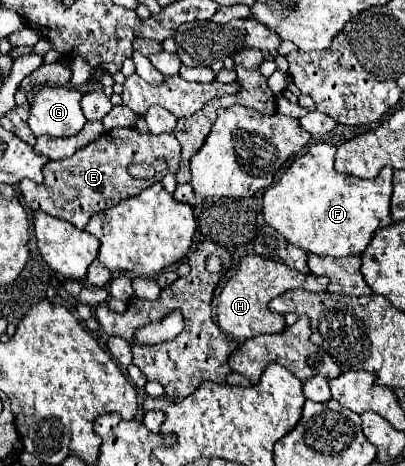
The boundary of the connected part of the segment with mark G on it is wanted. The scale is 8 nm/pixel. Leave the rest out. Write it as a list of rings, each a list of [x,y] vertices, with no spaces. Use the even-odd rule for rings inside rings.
[[[42,87],[30,107],[32,133],[48,137],[72,137],[86,125],[80,109],[82,93],[72,87]]]

